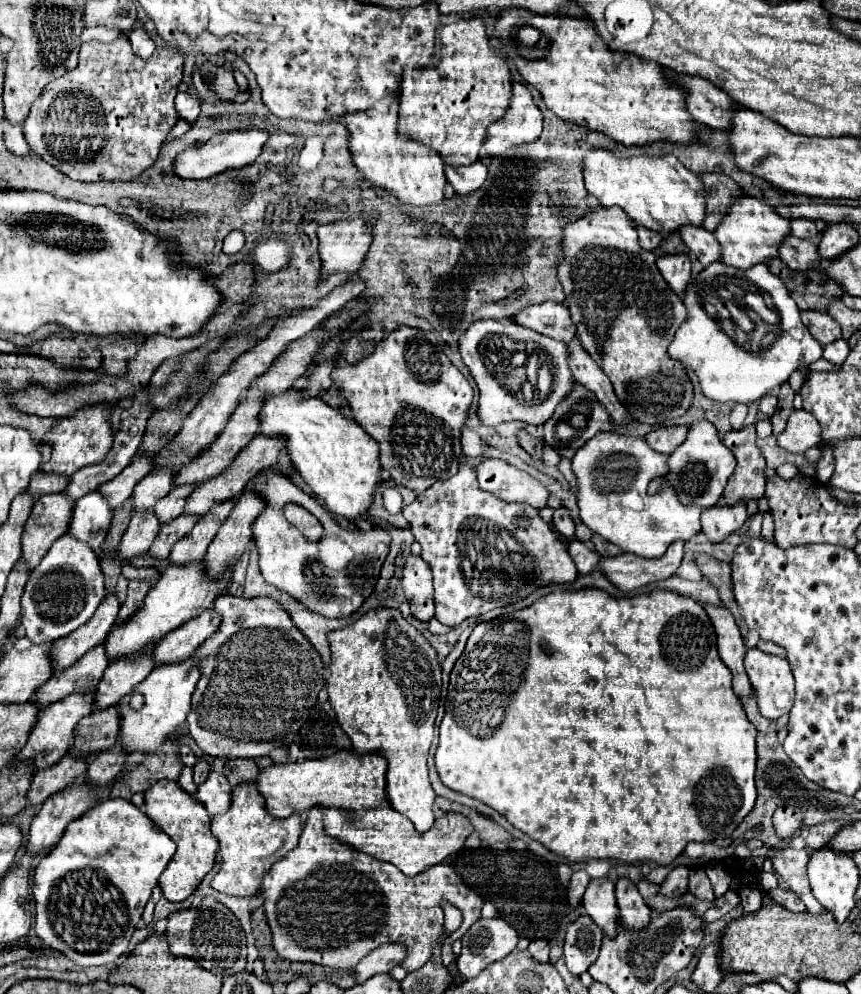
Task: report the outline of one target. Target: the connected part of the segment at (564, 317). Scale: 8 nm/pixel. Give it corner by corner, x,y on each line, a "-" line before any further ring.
543,302
543,304
527,306
513,320
553,340
571,342
575,336
575,324
571,320
569,308
559,302

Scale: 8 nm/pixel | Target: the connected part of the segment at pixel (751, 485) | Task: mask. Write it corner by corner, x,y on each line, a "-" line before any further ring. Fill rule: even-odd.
755,426
727,432
723,444
737,458
737,468
727,482
719,504
735,506
739,502
761,500
765,496
765,458
755,444

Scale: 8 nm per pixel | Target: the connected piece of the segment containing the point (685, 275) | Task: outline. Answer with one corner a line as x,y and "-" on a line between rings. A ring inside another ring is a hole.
673,254
663,256
657,260
657,266
667,280
667,284
673,288
675,294
683,294
689,280
691,280
691,260
687,254

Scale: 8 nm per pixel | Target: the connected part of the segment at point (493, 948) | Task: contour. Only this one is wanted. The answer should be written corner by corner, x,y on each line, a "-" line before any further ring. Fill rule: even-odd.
479,918
461,938
463,952
457,970
463,978
475,978
489,964
503,960
517,946
517,932
503,918

